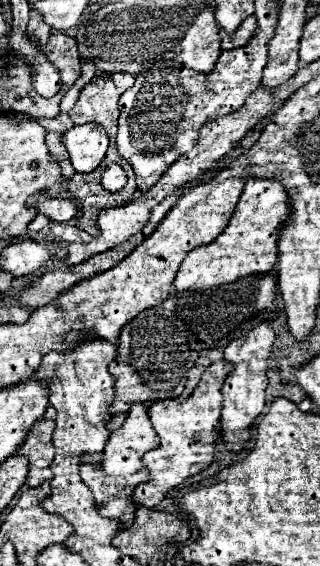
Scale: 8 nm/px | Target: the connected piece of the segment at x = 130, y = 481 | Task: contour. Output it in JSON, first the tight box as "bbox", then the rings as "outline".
{"bbox":[80,404,158,526],"outline":[[[134,404],[132,410],[128,412],[126,420],[122,422],[120,428],[112,430],[108,444],[102,452],[102,462],[100,464],[88,464],[84,462],[80,466],[80,476],[82,482],[90,488],[90,492],[94,494],[96,500],[96,508],[104,518],[112,518],[118,520],[122,526],[132,524],[134,520],[134,506],[130,504],[130,494],[132,490],[140,484],[148,480],[148,472],[142,466],[142,456],[144,452],[148,452],[148,448],[156,448],[158,446],[158,436],[150,424],[148,418],[148,410],[142,404]]]}

